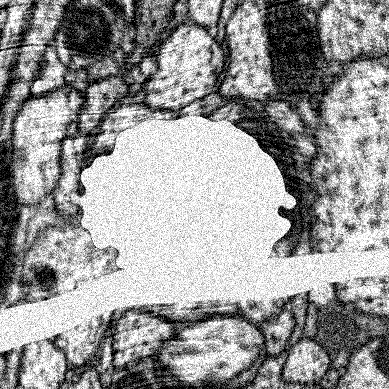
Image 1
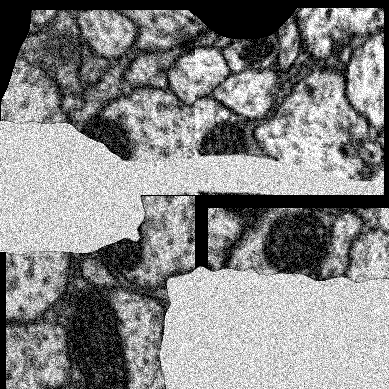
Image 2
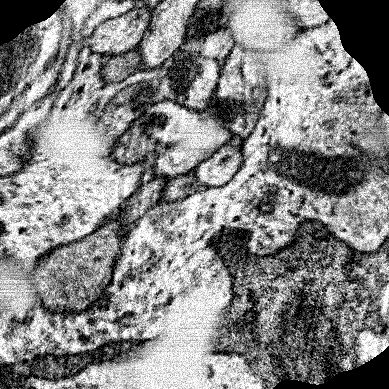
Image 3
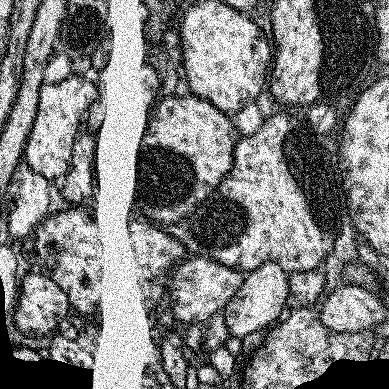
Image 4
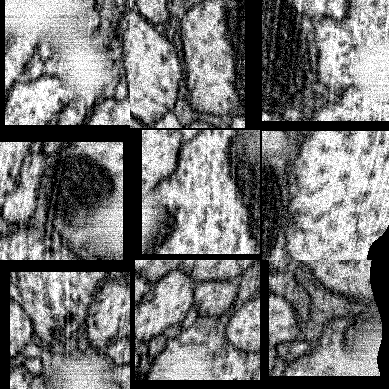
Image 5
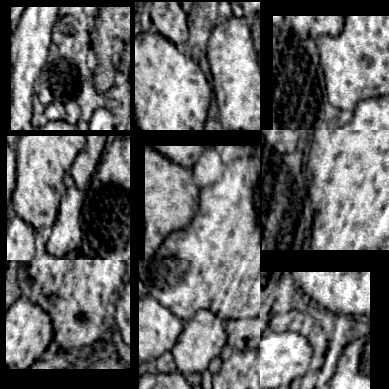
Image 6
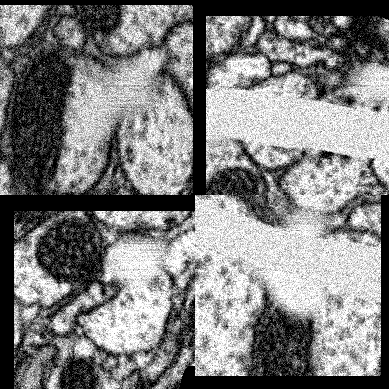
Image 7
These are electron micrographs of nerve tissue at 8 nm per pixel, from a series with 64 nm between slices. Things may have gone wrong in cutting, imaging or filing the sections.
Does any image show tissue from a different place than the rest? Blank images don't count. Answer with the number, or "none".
3

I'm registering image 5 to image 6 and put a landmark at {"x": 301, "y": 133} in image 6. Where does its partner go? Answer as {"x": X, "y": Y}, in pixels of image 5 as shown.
{"x": 290, "y": 139}

